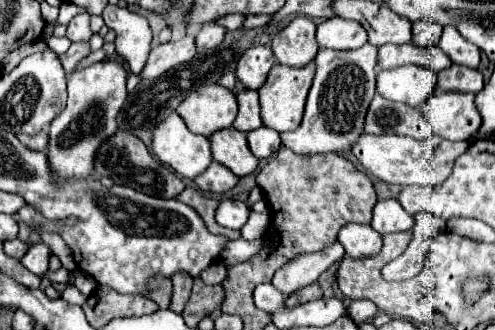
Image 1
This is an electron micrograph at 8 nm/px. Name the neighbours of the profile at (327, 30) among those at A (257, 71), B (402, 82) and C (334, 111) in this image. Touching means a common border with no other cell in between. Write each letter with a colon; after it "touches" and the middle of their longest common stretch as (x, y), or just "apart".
A: apart
B: apart
C: touches (345, 49)

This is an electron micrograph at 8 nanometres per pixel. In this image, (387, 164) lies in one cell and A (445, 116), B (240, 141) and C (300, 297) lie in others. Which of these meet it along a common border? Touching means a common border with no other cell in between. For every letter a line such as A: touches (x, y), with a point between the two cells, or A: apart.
A: touches (446, 139)
B: apart
C: apart

